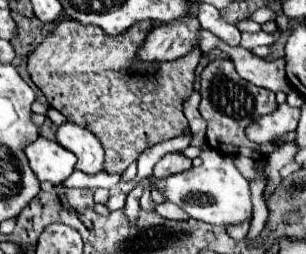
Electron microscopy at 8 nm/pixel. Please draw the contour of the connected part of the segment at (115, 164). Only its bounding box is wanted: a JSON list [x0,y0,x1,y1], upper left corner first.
[27,20,201,174]

